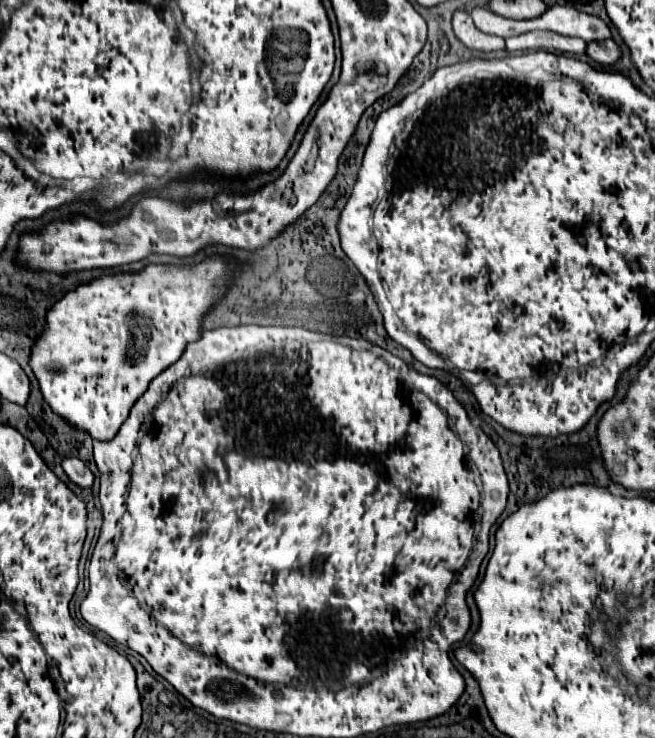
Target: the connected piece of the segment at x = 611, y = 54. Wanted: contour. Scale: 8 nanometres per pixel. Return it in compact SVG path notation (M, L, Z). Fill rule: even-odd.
M607 39L607 41L591 41L587 45L587 51L585 53L593 61L597 61L601 65L613 65L619 59L619 55L621 55L619 47L611 39Z

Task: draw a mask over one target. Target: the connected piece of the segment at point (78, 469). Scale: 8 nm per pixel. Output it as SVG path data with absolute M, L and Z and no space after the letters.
M65 457L61 463L65 475L79 487L91 487L93 485L93 473L85 467L85 463L77 457Z

